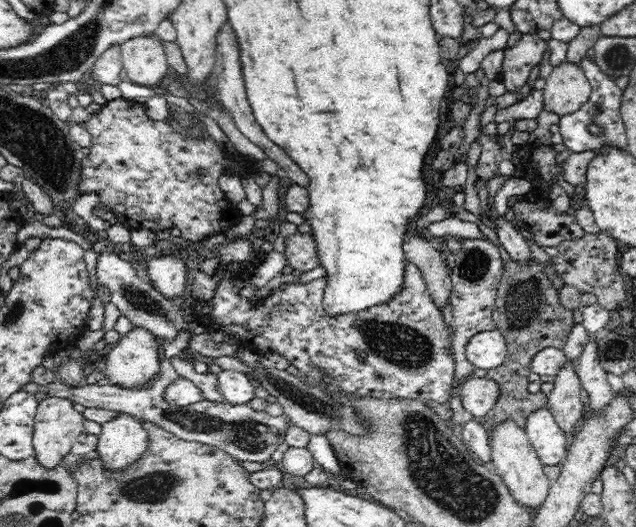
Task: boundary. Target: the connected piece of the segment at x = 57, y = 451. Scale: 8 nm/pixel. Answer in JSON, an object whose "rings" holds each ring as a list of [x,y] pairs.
{"rings":[[[50,395],[40,401],[35,416],[34,433],[32,433],[34,455],[38,458],[40,464],[46,468],[53,468],[58,464],[63,464],[62,459],[68,453],[71,453],[71,447],[76,441],[76,436],[85,431],[84,421],[83,414],[74,409],[72,401]]]}

